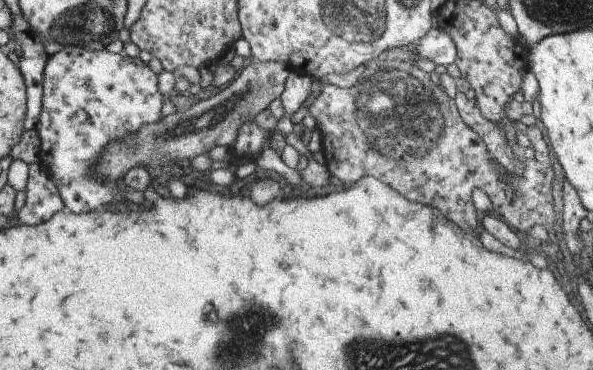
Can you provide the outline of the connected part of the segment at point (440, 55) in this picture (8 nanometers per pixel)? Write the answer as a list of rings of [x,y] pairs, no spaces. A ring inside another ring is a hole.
[[[432,28],[415,45],[414,52],[418,58],[432,60],[439,66],[447,66],[457,58],[456,44],[443,29]]]

